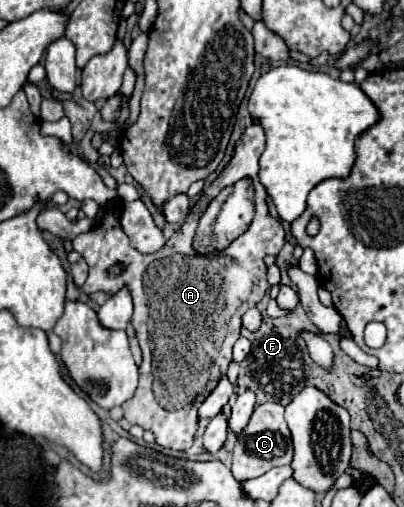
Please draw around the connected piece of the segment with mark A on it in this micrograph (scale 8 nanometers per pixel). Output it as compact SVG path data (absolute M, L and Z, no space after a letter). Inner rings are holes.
M255 122L253 126L249 126L243 132L241 140L235 146L235 154L233 154L231 162L217 176L217 180L213 180L213 184L207 190L203 190L199 202L191 208L191 214L185 218L183 226L155 254L141 254L129 244L127 234L119 226L121 202L115 202L113 206L107 206L107 212L105 212L101 224L97 224L87 234L75 236L75 240L73 240L73 250L79 252L85 258L85 262L89 264L89 278L81 286L81 290L85 294L93 294L93 292L103 290L111 296L123 286L127 286L133 294L135 312L133 312L131 322L135 326L137 340L139 340L141 350L143 350L143 362L139 366L139 386L135 390L135 396L131 400L127 400L121 408L123 408L125 420L129 420L131 424L139 424L145 430L151 430L155 434L155 442L163 448L171 448L171 450L189 450L191 448L193 436L195 436L195 430L197 430L197 410L199 410L201 402L213 392L217 382L225 376L227 366L231 364L231 350L233 350L235 340L239 338L241 316L245 314L247 308L255 306L265 296L265 292L269 290L269 284L267 284L267 278L265 278L267 266L265 266L263 258L267 254L277 256L281 252L283 244L285 244L285 230L279 224L279 220L273 220L269 216L267 202L265 202L267 192L261 186L259 176L257 176L257 172L259 172L257 162L259 162L259 156L261 156L263 148L265 148L263 128ZM243 176L251 176L251 184L255 188L255 220L249 224L249 228L239 238L235 238L229 244L229 248L199 258L191 244L193 244L193 236L195 236L197 222L199 222L201 214L205 212L207 204L223 188L243 180ZM113 262L127 264L125 272L119 274L117 278L109 278L109 266Z

